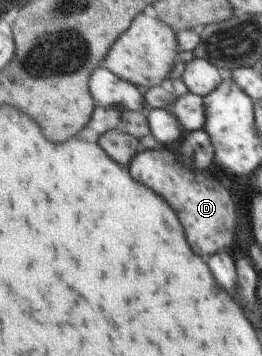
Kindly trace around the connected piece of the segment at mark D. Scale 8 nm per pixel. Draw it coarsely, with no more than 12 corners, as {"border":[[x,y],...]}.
{"border":[[146,149],[131,175],[188,226],[196,254],[232,242],[234,202],[216,174]]}

